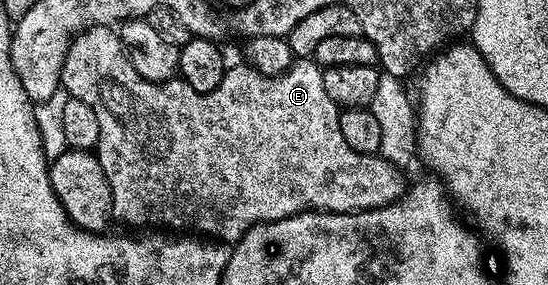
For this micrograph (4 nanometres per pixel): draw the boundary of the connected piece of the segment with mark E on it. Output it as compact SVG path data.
M94 26L76 35L65 57L65 65L61 71L61 82L69 97L77 97L90 107L94 107L94 115L98 115L98 143L94 150L96 158L102 163L102 171L110 183L112 196L112 215L117 222L125 221L128 225L169 225L172 229L188 231L193 225L195 232L225 243L235 243L248 230L250 225L258 225L261 221L277 221L301 207L311 207L316 211L331 213L354 213L357 209L377 209L383 205L400 200L406 189L395 177L394 166L387 159L374 153L359 153L346 143L340 126L340 109L326 95L326 86L322 84L322 69L312 59L296 59L284 73L276 77L267 77L259 73L247 63L225 68L222 83L209 93L194 91L184 81L173 79L163 83L147 81L134 71L128 58L128 51L120 41L119 32L109 26Z

